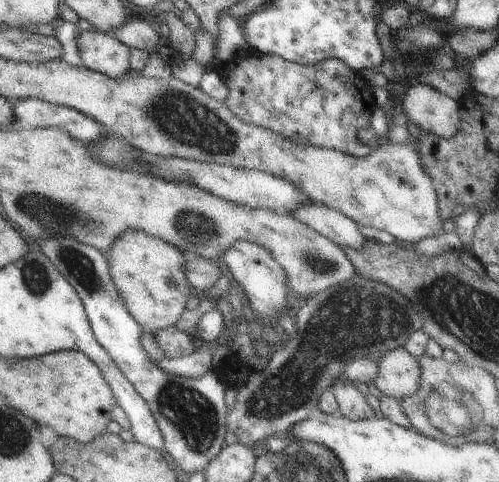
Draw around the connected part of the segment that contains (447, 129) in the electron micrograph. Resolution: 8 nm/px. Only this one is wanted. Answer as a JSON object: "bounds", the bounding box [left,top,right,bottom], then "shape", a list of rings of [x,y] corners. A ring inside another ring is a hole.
{"bounds":[402,84,460,139],"shape":[[[417,84],[406,93],[402,104],[405,117],[429,134],[449,139],[460,126],[458,100],[429,85]]]}

